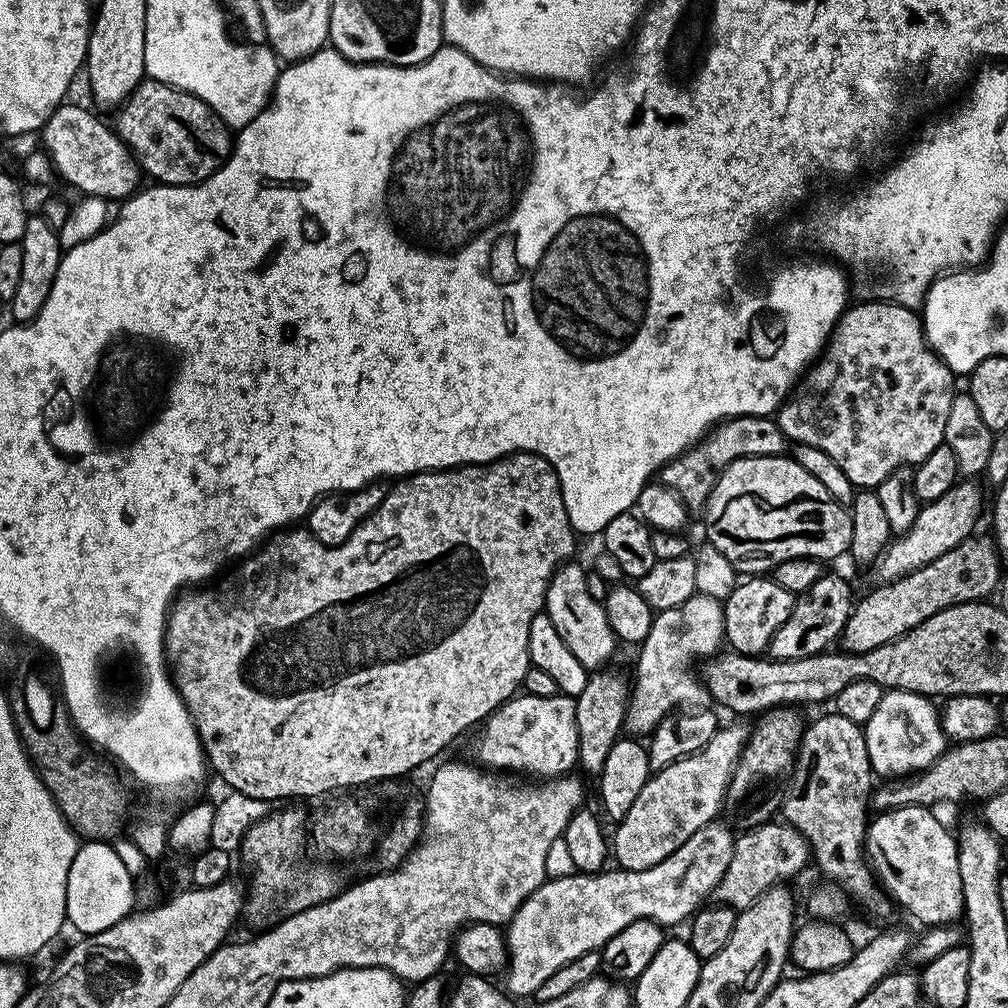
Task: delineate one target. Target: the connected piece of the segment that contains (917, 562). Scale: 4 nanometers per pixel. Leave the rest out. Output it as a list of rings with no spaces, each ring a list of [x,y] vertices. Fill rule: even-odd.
[[[972,478],[961,479],[953,488],[946,490],[942,498],[927,501],[921,507],[914,526],[910,526],[908,532],[897,535],[883,553],[876,557],[874,569],[877,581],[896,580],[908,572],[918,570],[934,562],[934,558],[946,554],[946,550],[954,550],[954,546],[973,535],[977,531],[976,519],[980,516],[980,507],[984,504],[984,496],[976,483]]]

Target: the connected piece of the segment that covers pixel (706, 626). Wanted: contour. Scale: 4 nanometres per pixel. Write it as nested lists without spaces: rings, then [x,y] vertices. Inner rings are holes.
[[[697,594],[686,602],[682,602],[682,606],[671,608],[665,612],[656,612],[652,618],[650,634],[646,634],[644,643],[639,645],[638,648],[640,657],[636,660],[636,684],[634,680],[634,687],[631,689],[628,702],[628,717],[624,719],[625,729],[632,734],[640,734],[636,732],[648,734],[655,729],[663,716],[667,716],[673,710],[711,709],[714,704],[712,696],[698,679],[697,673],[695,676],[691,672],[691,668],[696,656],[707,658],[717,655],[721,651],[723,640],[724,606],[721,601],[712,597]]]

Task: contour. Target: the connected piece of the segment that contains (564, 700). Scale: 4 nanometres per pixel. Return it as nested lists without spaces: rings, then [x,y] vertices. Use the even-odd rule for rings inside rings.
[[[517,694],[512,699],[507,700],[505,704],[496,709],[487,720],[483,721],[482,727],[479,729],[480,741],[476,744],[476,756],[481,765],[488,770],[499,770],[504,774],[512,774],[508,772],[525,772],[528,778],[555,778],[563,776],[573,771],[577,767],[580,755],[578,754],[578,722],[576,721],[576,701],[573,697],[557,694],[550,698],[538,698],[537,696],[529,696],[527,694]]]

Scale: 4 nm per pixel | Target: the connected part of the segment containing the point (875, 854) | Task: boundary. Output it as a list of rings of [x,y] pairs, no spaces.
[[[911,804],[905,808],[892,808],[881,812],[869,823],[866,837],[866,855],[869,865],[883,891],[896,900],[924,926],[943,926],[959,921],[964,914],[962,898],[962,874],[958,874],[957,837],[948,833],[948,828],[935,816],[928,806]]]

